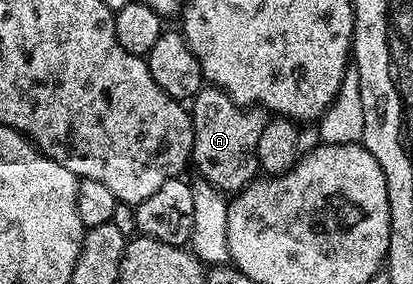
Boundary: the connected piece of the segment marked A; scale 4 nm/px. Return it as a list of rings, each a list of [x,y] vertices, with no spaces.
[[[206,85],[192,100],[192,118],[192,163],[193,166],[198,166],[198,171],[202,174],[199,176],[223,193],[237,193],[247,184],[253,183],[260,171],[256,145],[260,145],[260,133],[266,124],[267,112],[262,109],[239,107],[233,97],[222,88]]]

